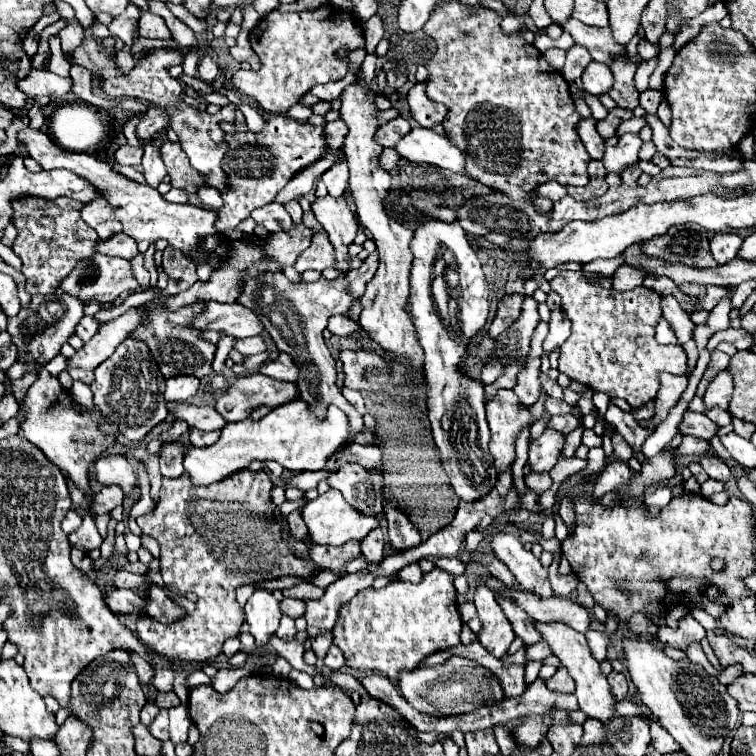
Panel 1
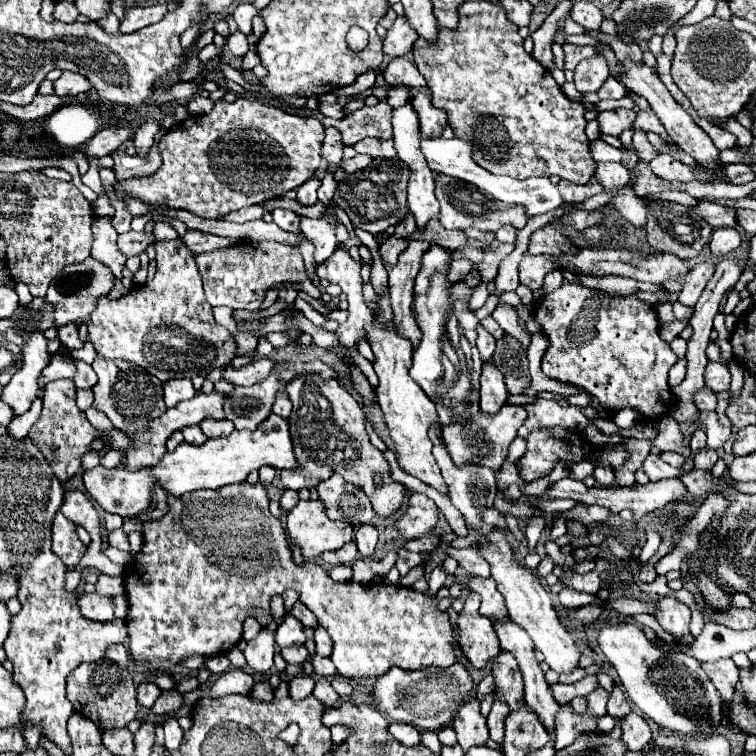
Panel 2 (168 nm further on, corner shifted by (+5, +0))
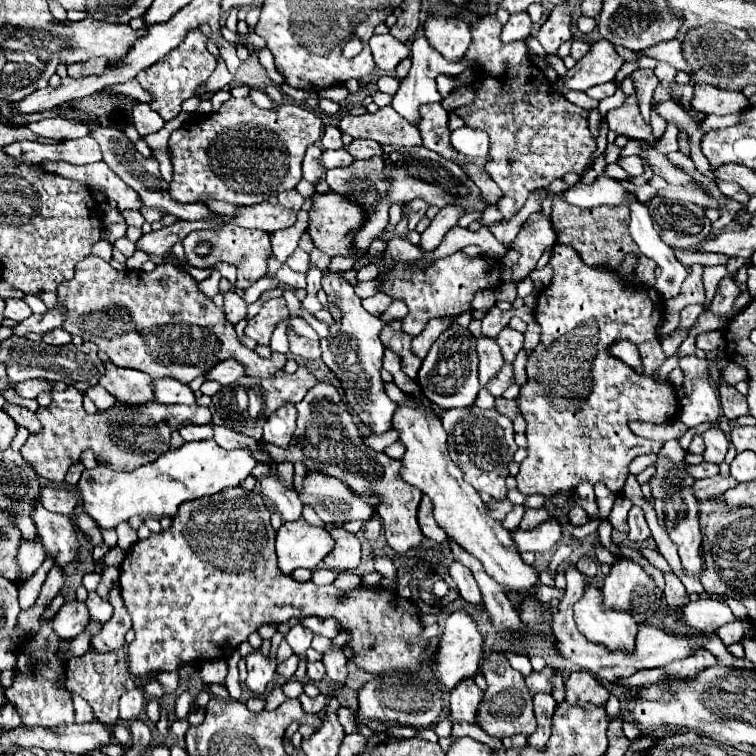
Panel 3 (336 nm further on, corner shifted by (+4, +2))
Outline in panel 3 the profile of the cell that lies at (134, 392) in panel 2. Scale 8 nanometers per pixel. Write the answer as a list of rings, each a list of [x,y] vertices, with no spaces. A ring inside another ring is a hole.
[[[112,361],[104,363],[104,375],[100,385],[124,405],[146,405],[154,401],[152,377],[136,369],[116,367]]]

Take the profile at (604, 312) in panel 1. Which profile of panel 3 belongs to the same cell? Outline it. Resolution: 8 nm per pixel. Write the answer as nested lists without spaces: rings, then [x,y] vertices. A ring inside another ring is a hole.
[[[556,243],[552,249],[550,265],[554,269],[552,283],[540,291],[536,303],[536,321],[542,327],[540,345],[528,357],[528,383],[522,387],[518,405],[528,423],[528,457],[520,463],[520,471],[516,475],[518,491],[524,495],[554,495],[572,491],[578,481],[604,481],[606,487],[614,493],[620,493],[624,481],[628,477],[628,465],[634,457],[646,453],[658,453],[662,443],[638,437],[628,427],[630,421],[648,421],[648,423],[664,423],[678,411],[676,391],[662,379],[658,379],[660,365],[668,359],[662,351],[660,339],[656,335],[658,321],[662,319],[662,295],[656,289],[624,289],[618,283],[616,273],[604,271],[600,267],[588,267],[582,263],[578,253],[568,247]],[[614,341],[632,341],[642,357],[642,373],[636,373],[624,361],[610,353]]]

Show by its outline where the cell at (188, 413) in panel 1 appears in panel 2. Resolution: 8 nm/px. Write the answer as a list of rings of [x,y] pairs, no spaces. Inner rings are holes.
[[[205,419],[205,423],[201,423],[201,429],[205,431],[207,437],[227,437],[235,427],[227,419],[221,419],[221,421]]]

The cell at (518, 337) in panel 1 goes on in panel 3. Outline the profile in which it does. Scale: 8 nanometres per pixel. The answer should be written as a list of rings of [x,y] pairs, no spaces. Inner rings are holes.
[[[506,365],[506,367],[502,367],[502,369],[498,371],[498,375],[494,377],[494,381],[488,383],[486,389],[488,389],[492,395],[500,397],[512,383],[514,383],[514,365]]]

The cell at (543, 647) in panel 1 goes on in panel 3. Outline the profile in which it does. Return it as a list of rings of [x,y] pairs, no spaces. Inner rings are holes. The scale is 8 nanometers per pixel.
[[[490,653],[484,663],[482,663],[482,673],[488,681],[488,689],[484,693],[484,703],[480,705],[478,711],[478,723],[480,727],[494,735],[494,737],[512,737],[516,733],[524,733],[530,735],[536,731],[536,717],[532,711],[532,695],[524,683],[524,677],[510,667],[508,659],[504,653]]]

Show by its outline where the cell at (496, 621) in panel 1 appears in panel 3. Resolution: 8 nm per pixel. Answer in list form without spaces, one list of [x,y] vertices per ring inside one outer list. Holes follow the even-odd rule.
[[[454,611],[446,619],[444,633],[440,635],[440,647],[438,647],[438,653],[434,655],[434,661],[432,661],[434,663],[432,667],[434,667],[438,681],[442,685],[446,685],[448,689],[454,689],[454,685],[458,685],[458,681],[474,679],[482,661],[484,661],[484,635],[480,633],[480,629],[470,613]]]

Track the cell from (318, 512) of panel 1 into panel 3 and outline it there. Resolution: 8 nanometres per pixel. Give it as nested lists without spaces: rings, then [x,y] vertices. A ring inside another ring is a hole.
[[[300,517],[298,521],[284,523],[276,533],[276,555],[278,555],[278,567],[282,569],[282,573],[292,573],[298,567],[306,567],[312,571],[332,549],[334,549],[334,537],[330,535],[330,531],[306,523],[304,517]]]

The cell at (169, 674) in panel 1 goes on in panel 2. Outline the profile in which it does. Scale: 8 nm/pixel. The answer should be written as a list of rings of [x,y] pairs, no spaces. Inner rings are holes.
[[[139,683],[137,685],[137,703],[143,707],[153,707],[153,703],[159,695],[161,695],[161,691],[153,683]]]

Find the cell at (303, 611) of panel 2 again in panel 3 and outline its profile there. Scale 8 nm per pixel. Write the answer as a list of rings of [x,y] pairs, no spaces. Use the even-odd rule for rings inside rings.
[[[304,617],[300,623],[308,629],[312,629],[316,635],[324,635],[328,639],[338,635],[338,621],[334,619],[320,619],[320,617]]]

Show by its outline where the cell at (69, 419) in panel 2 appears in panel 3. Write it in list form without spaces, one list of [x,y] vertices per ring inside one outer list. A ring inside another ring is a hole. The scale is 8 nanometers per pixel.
[[[64,381],[54,383],[52,387],[52,403],[48,407],[40,407],[36,411],[42,433],[34,433],[28,437],[24,447],[20,449],[24,461],[32,463],[36,473],[44,479],[54,479],[54,483],[64,483],[66,471],[70,465],[74,465],[80,459],[80,453],[84,449],[92,449],[96,459],[104,465],[108,465],[114,471],[134,471],[140,465],[146,465],[154,459],[158,459],[164,451],[170,449],[170,435],[172,431],[184,427],[184,425],[206,425],[210,423],[210,409],[202,405],[162,405],[162,403],[150,403],[150,405],[114,405],[106,409],[102,415],[88,415],[82,407],[82,393],[74,385],[66,385]]]

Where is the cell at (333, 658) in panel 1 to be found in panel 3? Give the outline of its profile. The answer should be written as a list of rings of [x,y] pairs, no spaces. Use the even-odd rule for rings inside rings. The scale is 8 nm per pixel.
[[[316,661],[316,663],[308,663],[308,677],[310,681],[318,683],[326,677],[326,669],[324,669],[324,663],[322,661]]]

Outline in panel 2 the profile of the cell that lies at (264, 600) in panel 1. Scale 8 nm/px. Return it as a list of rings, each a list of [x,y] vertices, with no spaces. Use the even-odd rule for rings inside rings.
[[[261,629],[261,633],[255,639],[247,641],[247,647],[243,653],[247,659],[247,667],[253,673],[265,675],[267,671],[271,671],[271,667],[273,667],[273,645],[275,645],[275,637],[267,629]]]

